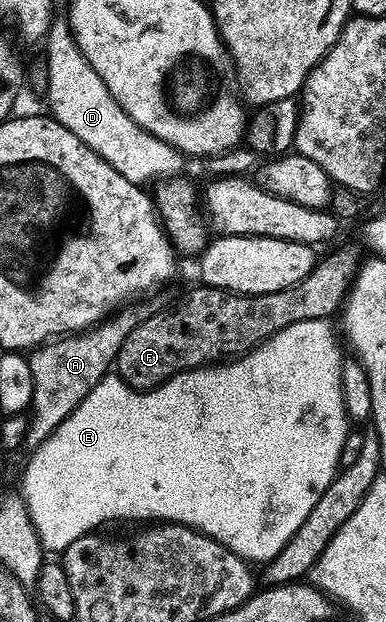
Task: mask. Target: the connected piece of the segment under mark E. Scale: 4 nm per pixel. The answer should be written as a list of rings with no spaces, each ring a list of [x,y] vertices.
[[[329,320],[299,322],[295,326],[283,330],[277,336],[270,336],[264,344],[252,349],[248,354],[234,359],[232,362],[221,362],[216,366],[194,368],[190,371],[182,372],[181,375],[174,376],[172,380],[168,380],[165,384],[162,384],[161,387],[153,389],[152,392],[138,392],[136,388],[130,388],[129,385],[120,378],[106,378],[102,384],[95,386],[95,390],[91,390],[91,394],[87,394],[85,401],[77,407],[75,414],[71,414],[71,418],[67,418],[67,422],[63,422],[63,426],[59,426],[59,430],[55,435],[53,435],[50,440],[45,441],[40,448],[32,453],[33,461],[30,462],[29,469],[25,472],[25,492],[23,492],[23,499],[28,505],[30,518],[33,520],[34,528],[38,532],[38,537],[42,542],[43,548],[50,553],[53,551],[57,552],[57,554],[64,554],[79,538],[101,530],[101,527],[103,527],[108,520],[149,520],[145,522],[168,522],[170,524],[184,524],[187,528],[195,528],[197,531],[203,533],[204,536],[218,540],[223,546],[227,546],[232,552],[239,554],[246,562],[252,562],[254,565],[261,564],[261,566],[265,566],[276,559],[281,551],[292,542],[297,531],[307,522],[308,516],[316,509],[317,503],[323,498],[325,491],[337,480],[339,469],[341,468],[340,454],[343,453],[344,440],[348,438],[351,431],[349,416],[345,413],[345,384],[341,381],[341,348],[337,345],[337,336],[333,333],[331,325],[332,323],[330,323]]]

